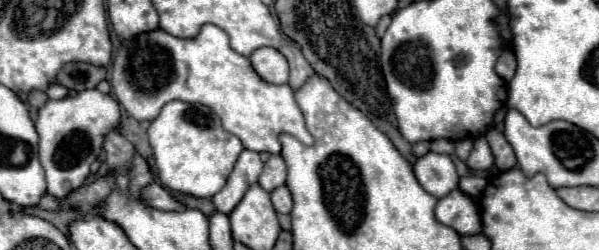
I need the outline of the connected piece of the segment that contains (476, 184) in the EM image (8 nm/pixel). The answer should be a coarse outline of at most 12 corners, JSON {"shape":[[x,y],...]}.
{"shape":[[482,176],[460,178],[460,188],[478,198],[486,188]]}

